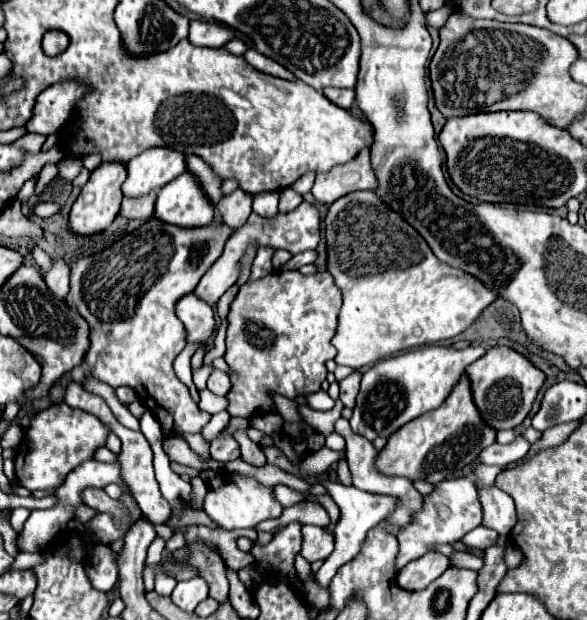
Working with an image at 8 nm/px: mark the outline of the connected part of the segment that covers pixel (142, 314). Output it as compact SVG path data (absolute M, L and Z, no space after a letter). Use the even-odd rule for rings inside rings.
M151 217L133 233L123 235L111 247L103 249L101 253L79 257L71 263L71 291L67 301L75 307L91 327L91 347L87 351L85 363L77 367L77 371L67 373L57 383L53 383L45 397L53 405L63 403L65 389L69 381L85 383L85 379L97 379L107 383L109 387L129 385L137 389L139 401L147 405L147 409L157 417L165 435L183 435L183 433L201 433L201 429L211 421L211 415L197 407L197 401L191 397L187 385L183 385L177 375L173 373L173 361L183 351L185 343L185 327L175 315L175 305L181 297L195 291L199 279L207 273L207 269L219 259L223 253L225 243L233 235L233 229L225 223L211 223L207 227L183 229L177 225L169 225ZM163 281L163 291L155 291L155 295L147 295L147 291L157 283Z

